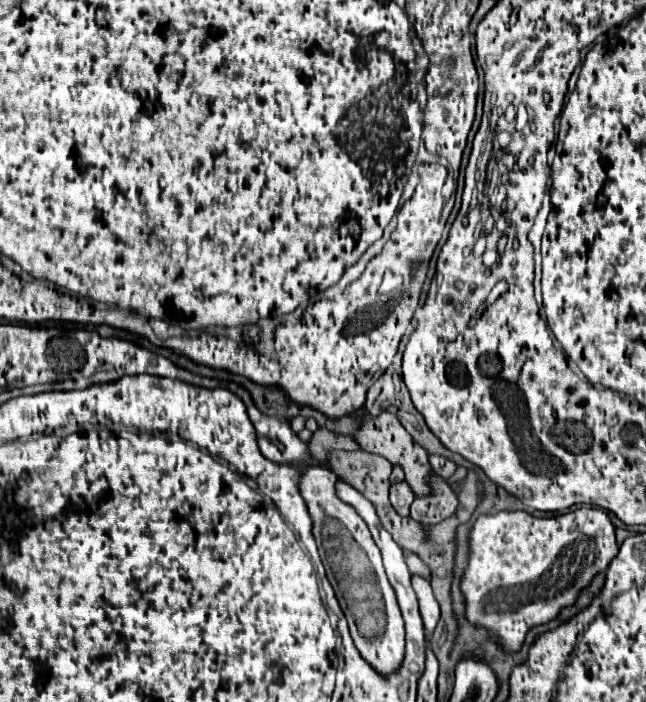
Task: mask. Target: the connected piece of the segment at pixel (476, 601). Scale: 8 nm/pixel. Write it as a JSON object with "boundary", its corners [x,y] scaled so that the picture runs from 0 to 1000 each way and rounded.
{"boundary":[[[892,724],[858,738],[827,738],[808,726],[743,735],[728,761],[728,801],[715,829],[715,843],[724,858],[724,883],[762,897],[780,926],[802,929],[814,900],[824,892],[854,883],[873,863],[889,860],[895,843],[910,835],[923,818],[935,815],[954,789],[950,746],[929,724]]]}

